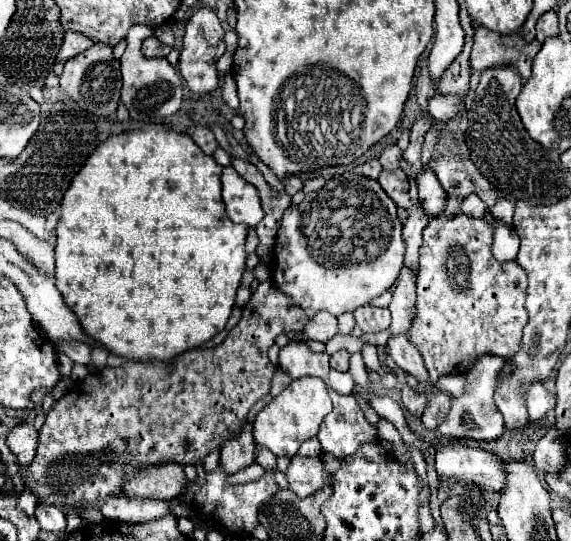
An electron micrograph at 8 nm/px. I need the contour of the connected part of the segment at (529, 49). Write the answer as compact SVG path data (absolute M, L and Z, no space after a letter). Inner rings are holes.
M478 26L474 32L474 48L470 54L470 64L474 70L482 72L494 66L512 66L522 74L522 80L530 78L532 58L540 50L540 42L526 42L520 32L502 36L488 28Z

